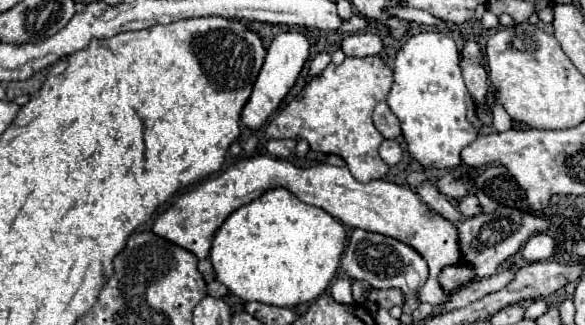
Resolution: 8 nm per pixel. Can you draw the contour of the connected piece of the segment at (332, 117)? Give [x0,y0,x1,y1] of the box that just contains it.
[265,56,393,182]

